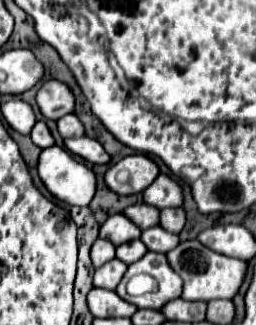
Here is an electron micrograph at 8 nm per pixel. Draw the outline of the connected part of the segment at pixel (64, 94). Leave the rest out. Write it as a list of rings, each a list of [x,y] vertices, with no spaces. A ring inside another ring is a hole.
[[[46,81],[42,83],[38,95],[36,95],[36,101],[38,101],[38,107],[42,111],[42,115],[46,119],[60,119],[68,113],[74,113],[74,95],[72,91],[60,83],[60,81]]]

